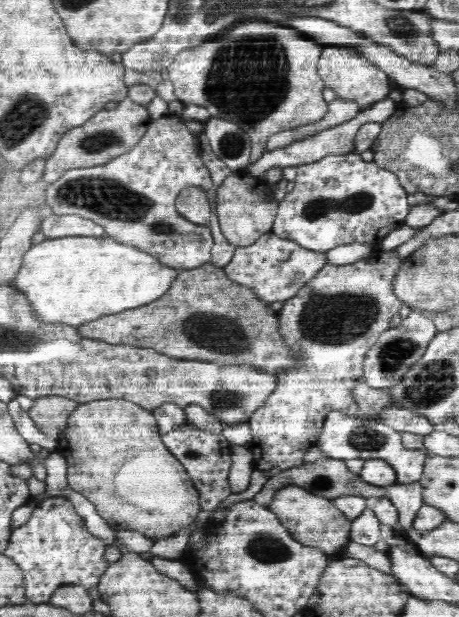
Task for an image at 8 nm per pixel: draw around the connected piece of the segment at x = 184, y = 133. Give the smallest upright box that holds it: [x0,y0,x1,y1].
[44,115,213,270]

